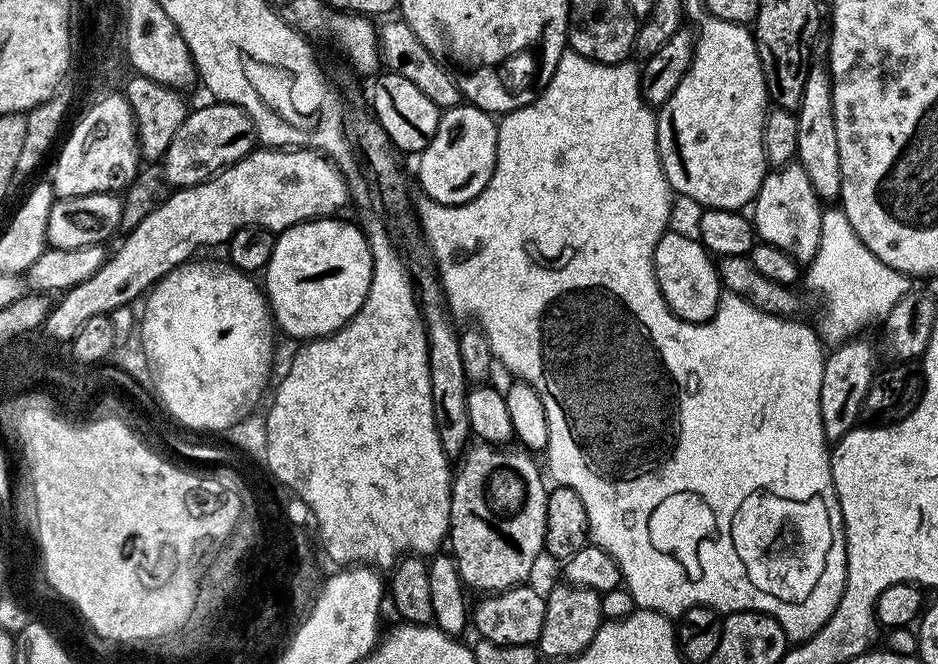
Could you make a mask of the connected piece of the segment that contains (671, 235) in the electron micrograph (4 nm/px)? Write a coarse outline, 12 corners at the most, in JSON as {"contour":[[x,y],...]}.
{"contour":[[695,235],[656,241],[660,293],[679,320],[704,324],[720,304],[713,257]]}

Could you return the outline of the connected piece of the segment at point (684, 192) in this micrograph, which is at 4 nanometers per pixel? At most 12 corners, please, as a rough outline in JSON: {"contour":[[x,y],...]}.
{"contour":[[701,16],[658,108],[677,197],[744,210],[770,171],[755,35]]}

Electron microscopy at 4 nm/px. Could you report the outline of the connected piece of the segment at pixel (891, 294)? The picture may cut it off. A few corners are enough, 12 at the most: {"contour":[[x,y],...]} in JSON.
{"contour":[[843,207],[820,214],[807,265],[818,335],[835,346],[883,321],[910,291],[854,234]]}

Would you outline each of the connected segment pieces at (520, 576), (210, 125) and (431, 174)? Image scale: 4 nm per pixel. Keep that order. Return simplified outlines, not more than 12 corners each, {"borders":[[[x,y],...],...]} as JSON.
{"borders":[[[474,444],[450,480],[460,579],[527,583],[550,488],[523,447]],[[193,107],[164,151],[173,189],[257,147],[241,108]],[[461,102],[418,156],[423,195],[465,204],[494,174],[497,121]]]}

